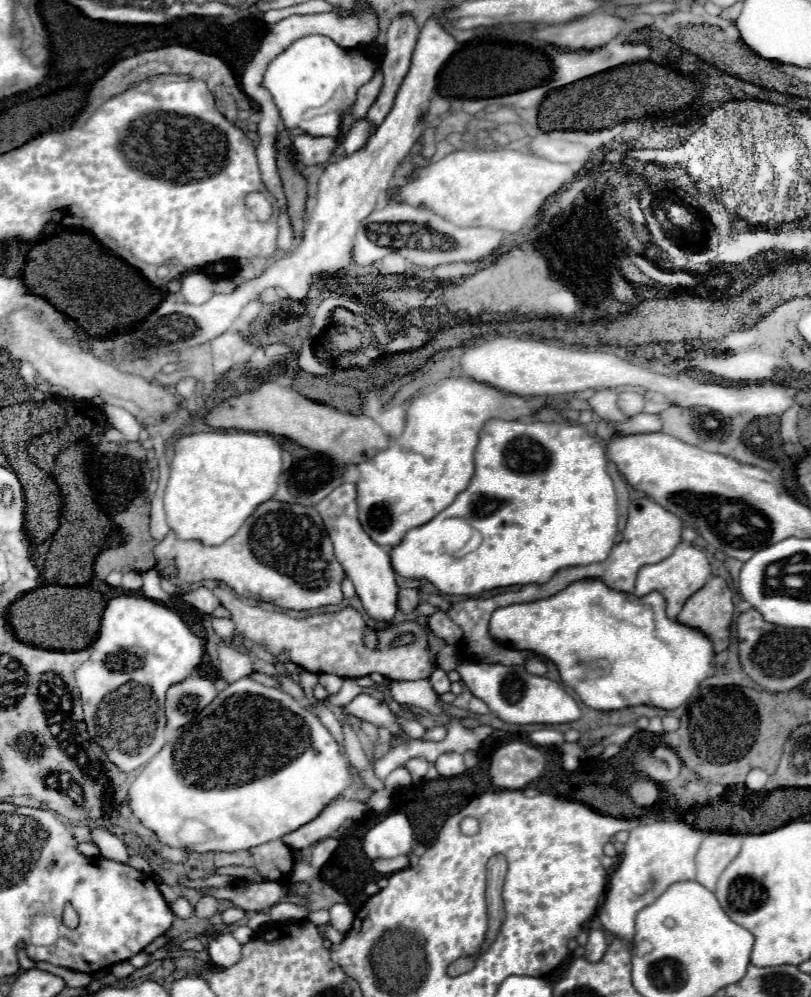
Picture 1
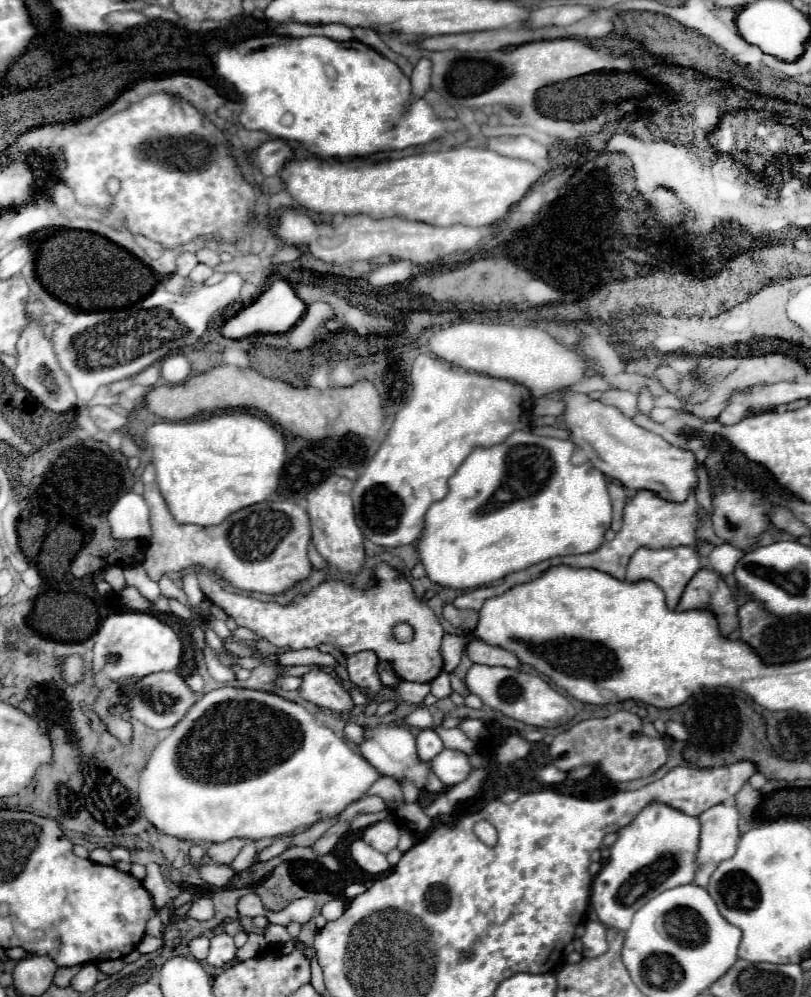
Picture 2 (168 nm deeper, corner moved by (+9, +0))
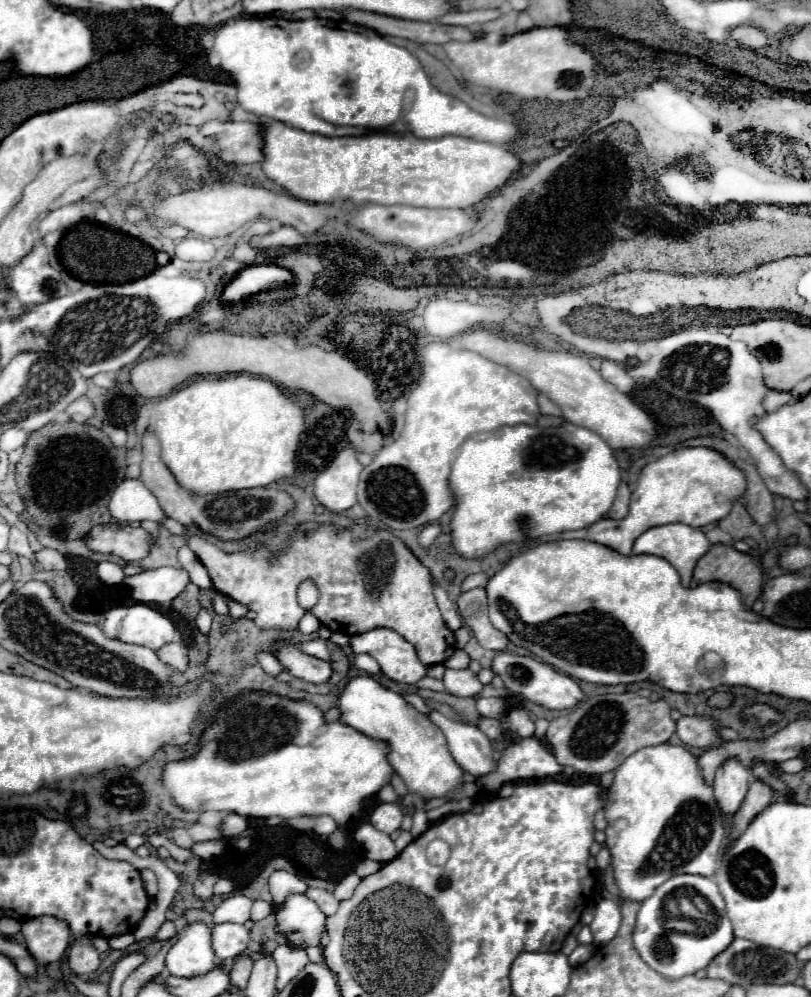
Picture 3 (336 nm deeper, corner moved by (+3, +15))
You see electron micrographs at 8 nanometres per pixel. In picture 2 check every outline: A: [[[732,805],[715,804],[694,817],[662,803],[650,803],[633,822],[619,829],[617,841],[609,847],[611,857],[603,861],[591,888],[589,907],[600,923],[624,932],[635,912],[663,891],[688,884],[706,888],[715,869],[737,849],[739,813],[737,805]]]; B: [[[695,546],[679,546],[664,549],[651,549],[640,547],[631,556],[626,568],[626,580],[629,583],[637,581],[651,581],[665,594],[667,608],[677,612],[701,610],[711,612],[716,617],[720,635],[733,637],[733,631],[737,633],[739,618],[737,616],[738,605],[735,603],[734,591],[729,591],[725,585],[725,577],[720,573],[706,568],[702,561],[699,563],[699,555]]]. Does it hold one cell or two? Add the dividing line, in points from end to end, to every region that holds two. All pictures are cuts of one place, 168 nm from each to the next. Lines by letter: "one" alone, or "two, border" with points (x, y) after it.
A: two, border (698, 817), (699, 835), (695, 856), (694, 883)
B: two, border (703, 565), (685, 585), (676, 609)

